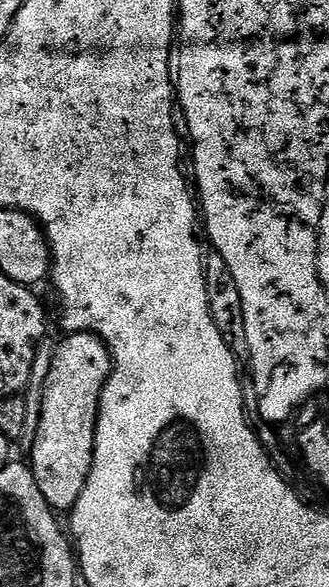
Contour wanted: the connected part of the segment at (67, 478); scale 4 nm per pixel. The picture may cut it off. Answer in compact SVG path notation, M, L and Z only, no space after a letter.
M92 333L67 334L54 353L50 355L50 370L46 386L42 389L42 414L40 427L33 430L34 446L30 449L28 464L34 470L34 478L44 495L44 499L55 511L69 511L80 499L80 491L84 491L84 483L88 483L88 475L92 471L94 458L94 436L98 426L98 408L102 398L113 361L110 351L101 339Z

